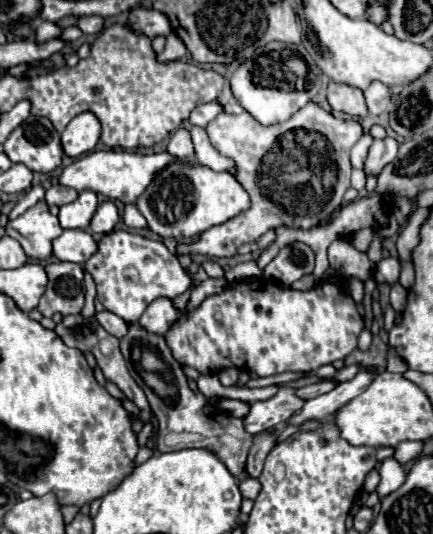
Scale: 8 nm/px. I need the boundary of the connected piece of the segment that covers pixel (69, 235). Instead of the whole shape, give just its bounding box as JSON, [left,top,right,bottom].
[53,230,97,264]

